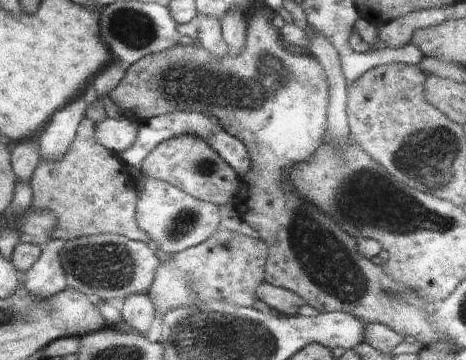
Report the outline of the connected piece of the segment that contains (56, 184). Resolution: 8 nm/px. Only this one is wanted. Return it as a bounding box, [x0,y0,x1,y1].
[29,116,174,263]

